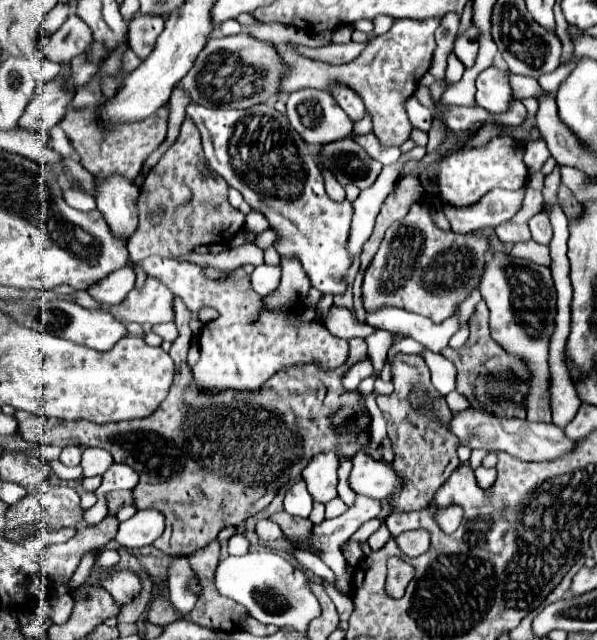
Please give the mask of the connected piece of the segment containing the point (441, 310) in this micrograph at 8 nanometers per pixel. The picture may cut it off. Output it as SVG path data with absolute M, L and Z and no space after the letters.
M415 202L409 214L403 220L391 224L385 232L385 238L363 278L363 306L367 312L375 312L381 306L395 306L419 316L427 316L433 322L443 322L445 318L457 314L459 304L467 300L471 292L471 280L473 288L479 286L485 272L485 262L489 258L489 246L491 240L485 234L455 234L451 230L441 230L433 222L429 206L423 202Z

